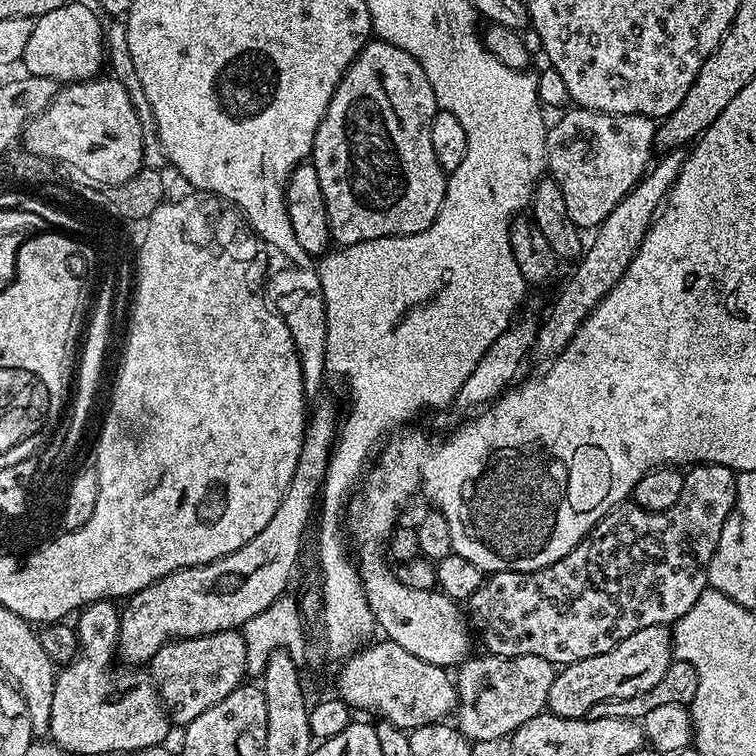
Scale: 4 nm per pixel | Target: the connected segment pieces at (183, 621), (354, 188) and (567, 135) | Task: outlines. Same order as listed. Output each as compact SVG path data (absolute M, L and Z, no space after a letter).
M320 398L311 405L304 425L304 441L302 450L298 454L298 466L294 470L294 478L290 478L290 486L286 486L286 494L282 494L282 502L278 502L278 510L274 510L274 518L266 522L266 526L242 550L234 550L234 554L226 554L226 558L218 558L209 564L199 564L189 568L179 568L166 578L158 578L158 582L150 582L142 590L127 597L119 609L120 629L118 630L118 642L116 651L119 659L128 666L144 666L162 650L171 640L185 640L186 638L198 638L215 632L230 632L243 629L250 618L262 614L270 605L281 599L292 580L292 571L300 560L300 542L304 538L304 527L308 519L313 519L314 503L324 487L326 470L332 457L332 448L336 445L338 435L338 416L336 420L336 408L330 401Z
M369 39L330 98L310 157L314 170L318 170L318 186L322 186L330 234L337 245L347 246L383 236L409 236L432 225L448 185L430 142L430 122L434 122L437 111L434 86L430 86L430 78L426 78L422 66L406 50L398 50L398 46L390 46L385 40Z
M579 106L571 109L546 132L546 168L562 190L566 214L581 230L596 230L607 215L648 172L656 142L656 124L651 116L611 116L609 112L591 112Z

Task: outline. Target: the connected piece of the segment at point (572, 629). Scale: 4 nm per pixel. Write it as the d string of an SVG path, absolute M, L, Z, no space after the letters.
M697 464L689 467L684 472L684 485L682 486L682 498L670 506L665 512L647 512L639 508L637 504L625 502L611 508L593 526L588 533L558 562L554 562L545 568L539 568L533 572L494 572L485 579L483 584L474 590L472 597L466 601L466 619L471 631L485 644L487 651L494 656L533 656L534 658L546 658L546 662L557 666L582 662L582 658L594 658L594 654L606 654L622 642L622 638L630 638L630 634L638 634L638 630L646 630L646 626L663 624L675 625L698 602L698 598L709 587L708 567L712 561L712 549L716 547L718 538L722 534L722 526L730 514L730 510L736 504L736 473L732 469L721 464Z

